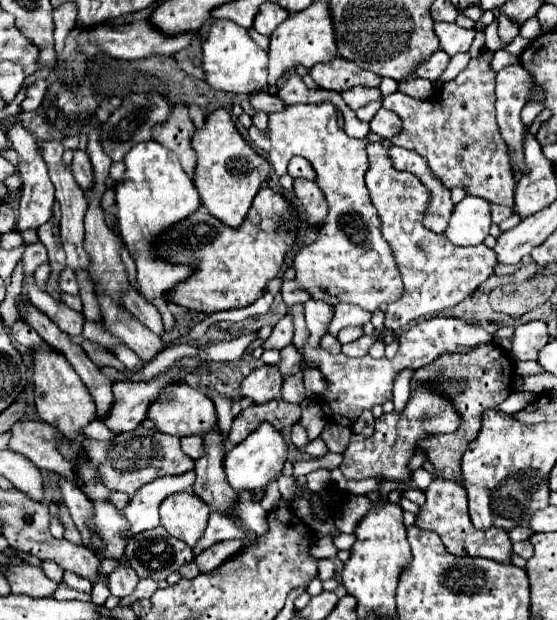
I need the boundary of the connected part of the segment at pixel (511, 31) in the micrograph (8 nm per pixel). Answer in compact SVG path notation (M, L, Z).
M501 18L499 28L497 28L499 38L503 40L503 44L505 44L505 46L507 46L507 44L511 44L511 42L515 40L515 36L519 34L519 30L521 30L521 26L517 26L515 22L509 22L509 18Z

